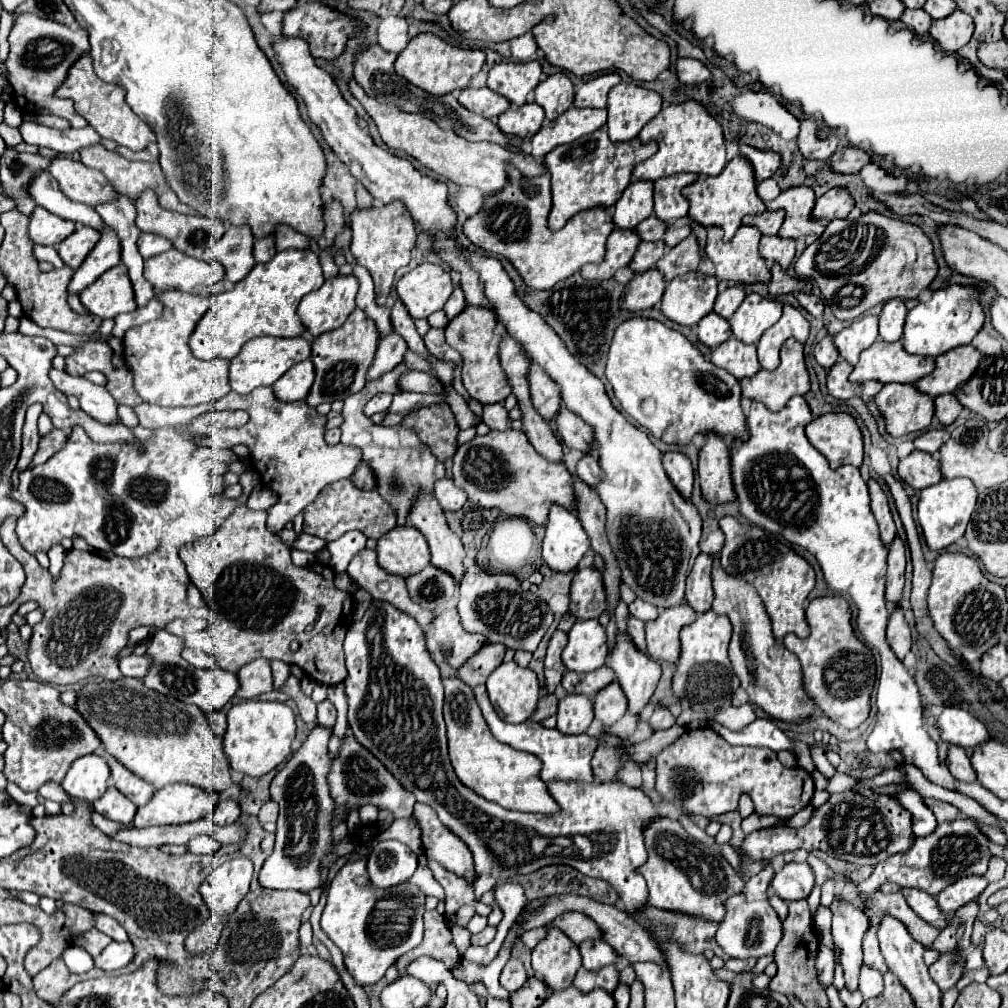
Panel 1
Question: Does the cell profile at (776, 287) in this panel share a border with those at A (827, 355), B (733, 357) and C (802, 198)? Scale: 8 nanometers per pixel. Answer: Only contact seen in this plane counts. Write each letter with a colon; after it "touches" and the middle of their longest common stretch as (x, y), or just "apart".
A: apart
B: apart
C: apart

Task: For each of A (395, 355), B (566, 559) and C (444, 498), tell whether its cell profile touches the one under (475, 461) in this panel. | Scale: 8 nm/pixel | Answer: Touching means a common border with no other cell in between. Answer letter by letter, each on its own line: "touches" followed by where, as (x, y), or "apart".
A: apart
B: touches (560, 506)
C: touches (461, 489)

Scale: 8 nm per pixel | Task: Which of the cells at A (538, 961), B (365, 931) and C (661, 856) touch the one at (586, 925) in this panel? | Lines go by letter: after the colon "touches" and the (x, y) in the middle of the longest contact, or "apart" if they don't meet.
A: touches (564, 934)
B: apart
C: apart

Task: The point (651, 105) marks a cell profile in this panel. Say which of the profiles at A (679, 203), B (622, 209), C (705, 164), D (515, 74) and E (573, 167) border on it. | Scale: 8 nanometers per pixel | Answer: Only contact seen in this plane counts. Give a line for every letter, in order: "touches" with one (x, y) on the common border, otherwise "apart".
A: apart
B: apart
C: touches (649, 121)
D: apart
E: touches (617, 141)

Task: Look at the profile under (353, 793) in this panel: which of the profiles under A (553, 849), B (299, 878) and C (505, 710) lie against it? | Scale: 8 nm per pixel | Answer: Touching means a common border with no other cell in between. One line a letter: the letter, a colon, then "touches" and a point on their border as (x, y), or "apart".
A: touches (384, 766)
B: touches (330, 792)
C: apart

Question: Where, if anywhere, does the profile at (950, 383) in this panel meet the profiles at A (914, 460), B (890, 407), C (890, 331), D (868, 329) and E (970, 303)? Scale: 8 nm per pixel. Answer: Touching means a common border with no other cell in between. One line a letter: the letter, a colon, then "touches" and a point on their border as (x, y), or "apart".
A: apart
B: touches (922, 392)
C: apart
D: apart
E: touches (952, 349)

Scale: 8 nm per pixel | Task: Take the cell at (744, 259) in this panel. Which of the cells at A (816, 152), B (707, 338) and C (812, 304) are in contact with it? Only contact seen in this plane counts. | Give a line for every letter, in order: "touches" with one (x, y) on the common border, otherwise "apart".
A: apart
B: apart
C: apart

